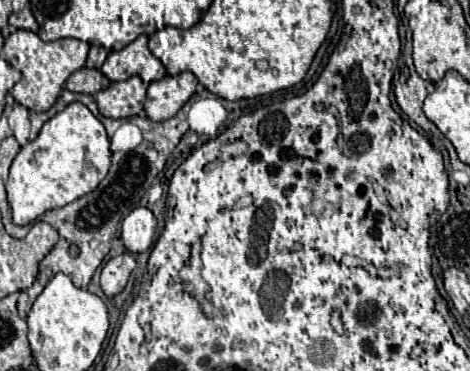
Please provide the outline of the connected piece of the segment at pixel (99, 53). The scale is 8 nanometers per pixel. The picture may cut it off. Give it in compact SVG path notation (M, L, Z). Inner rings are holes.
M93 45L93 47L89 49L87 67L93 67L93 69L101 69L101 65L103 65L105 57L107 57L107 49L105 49L105 47L97 47L97 45Z

